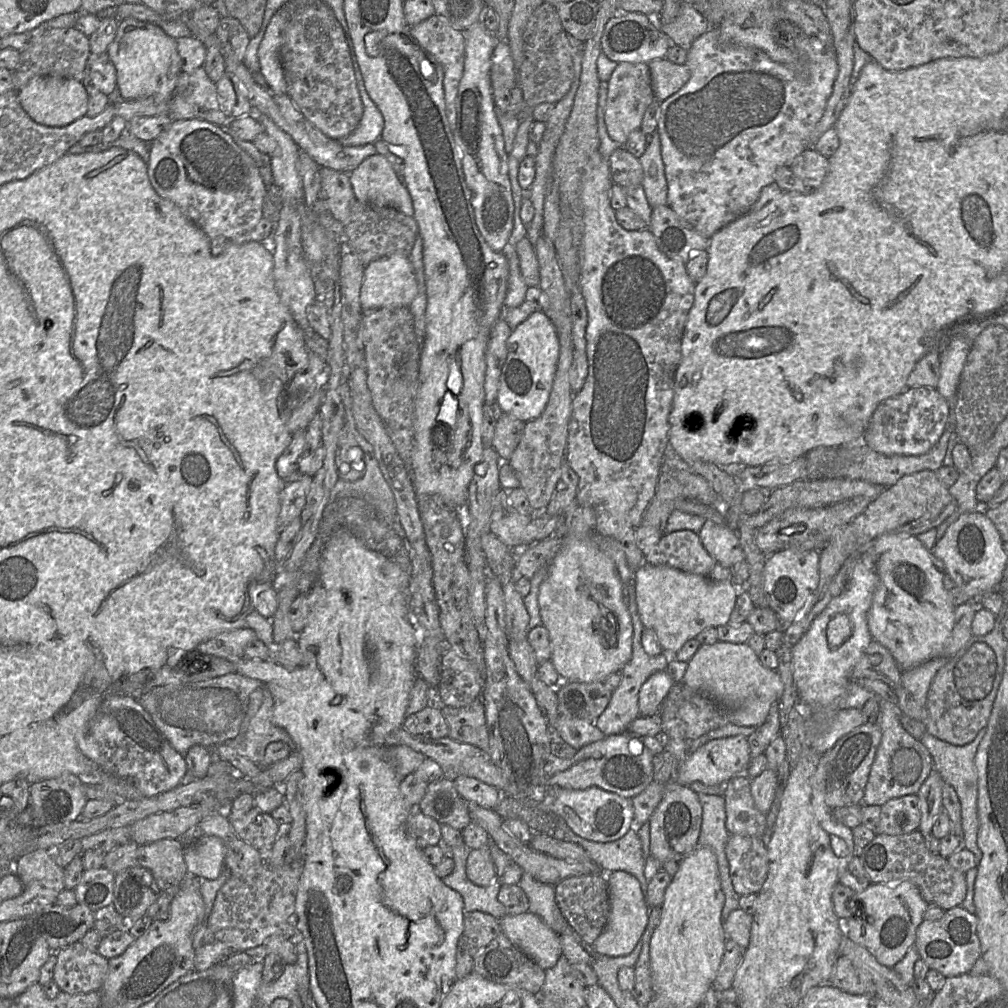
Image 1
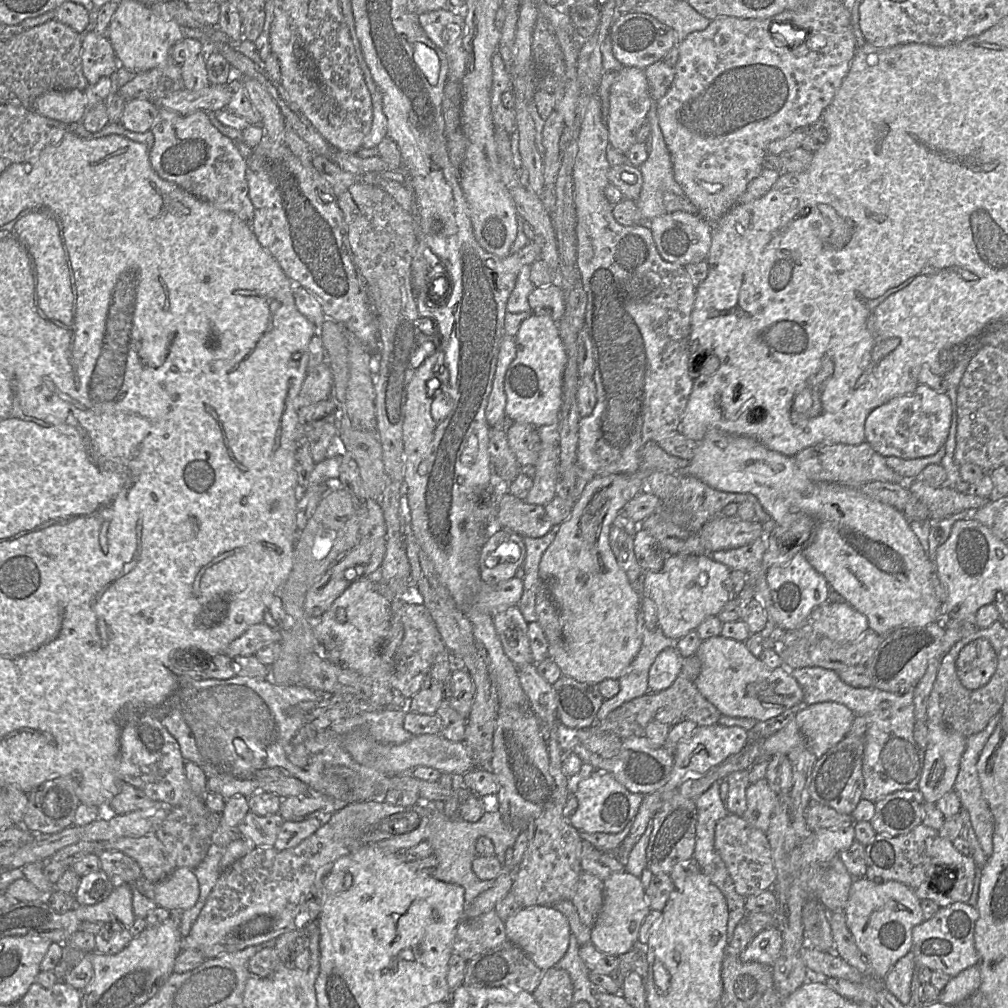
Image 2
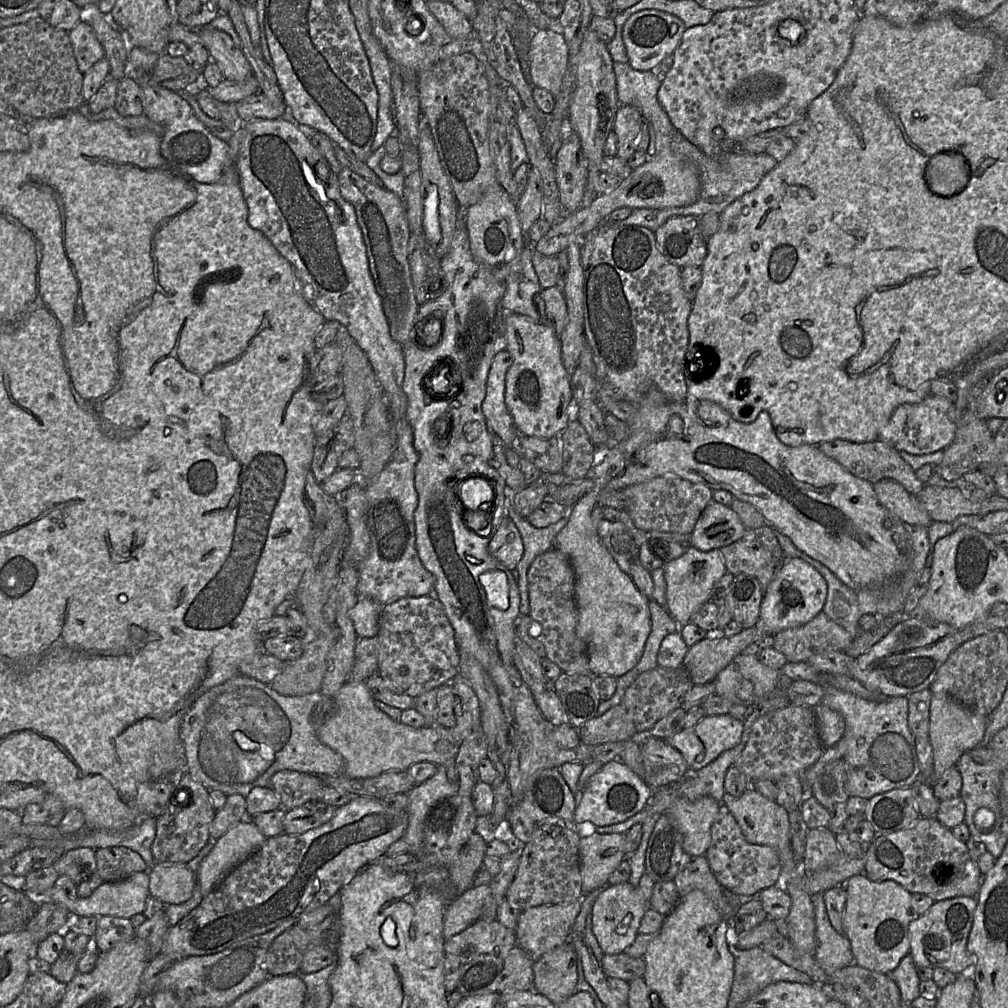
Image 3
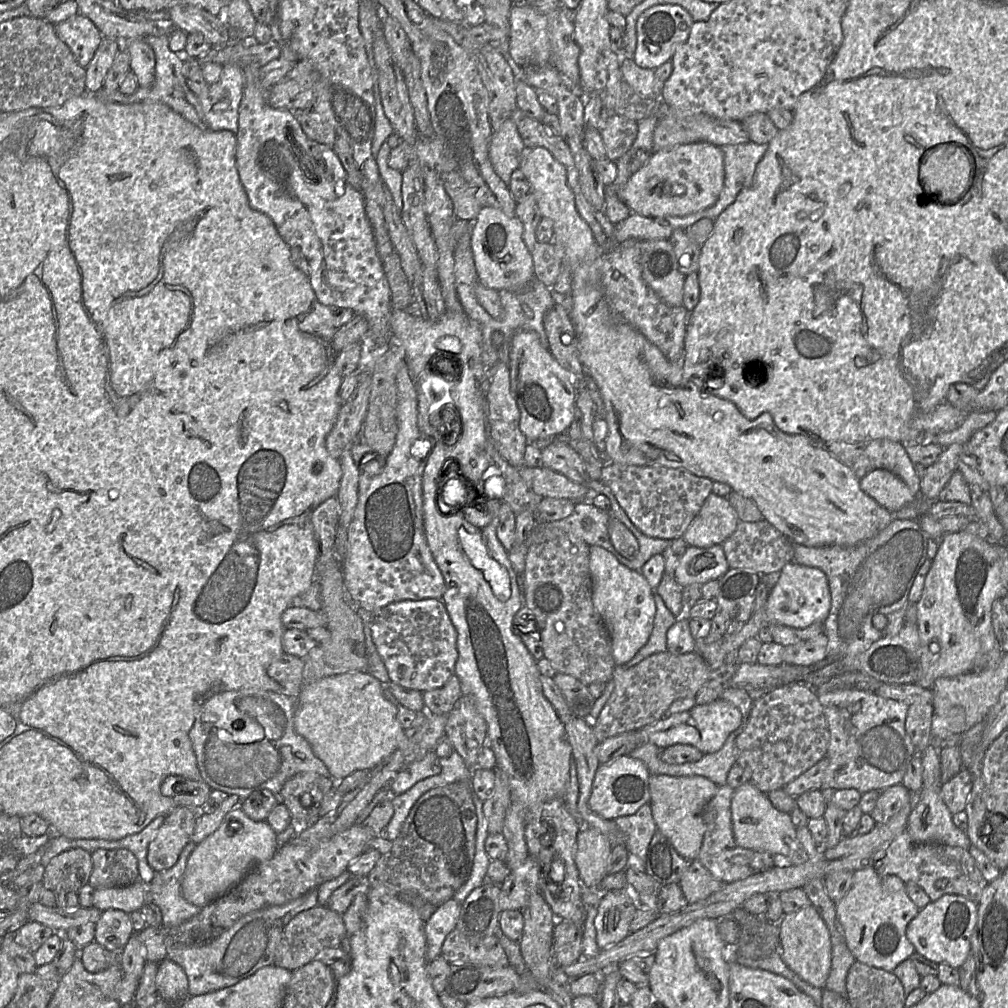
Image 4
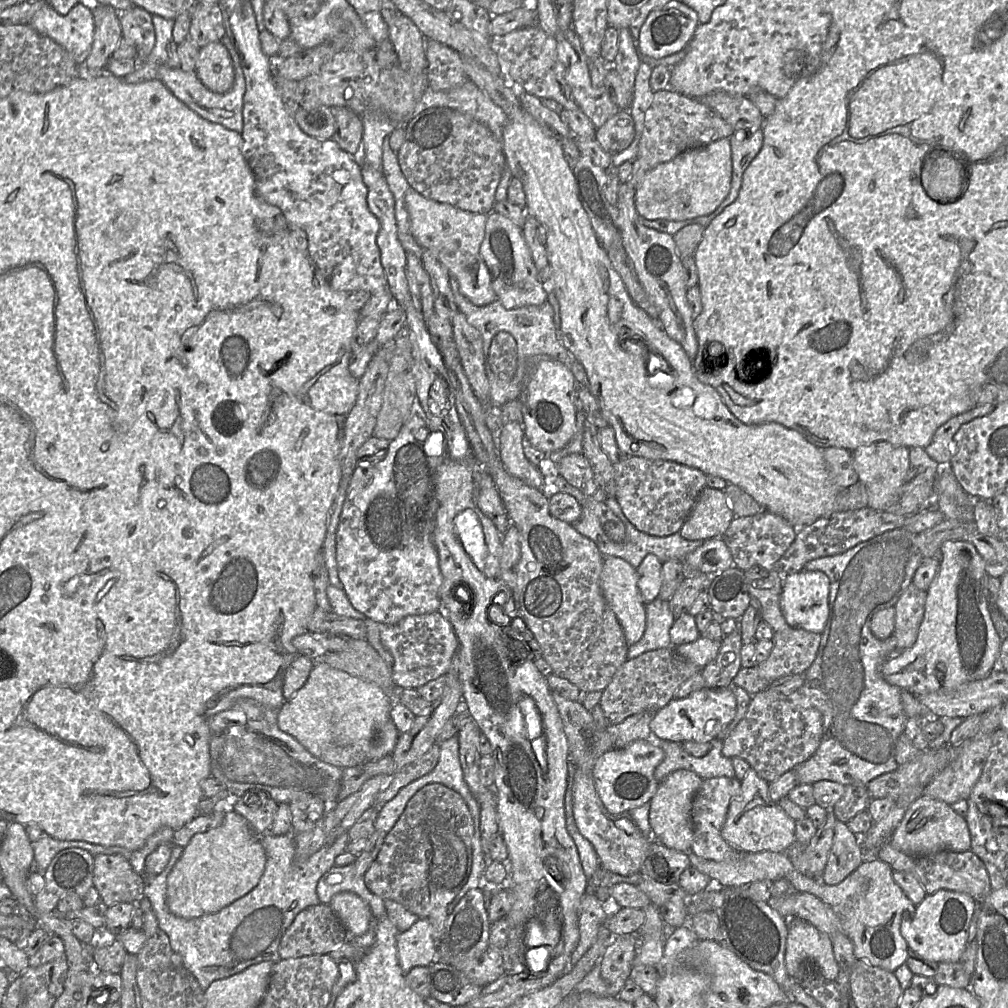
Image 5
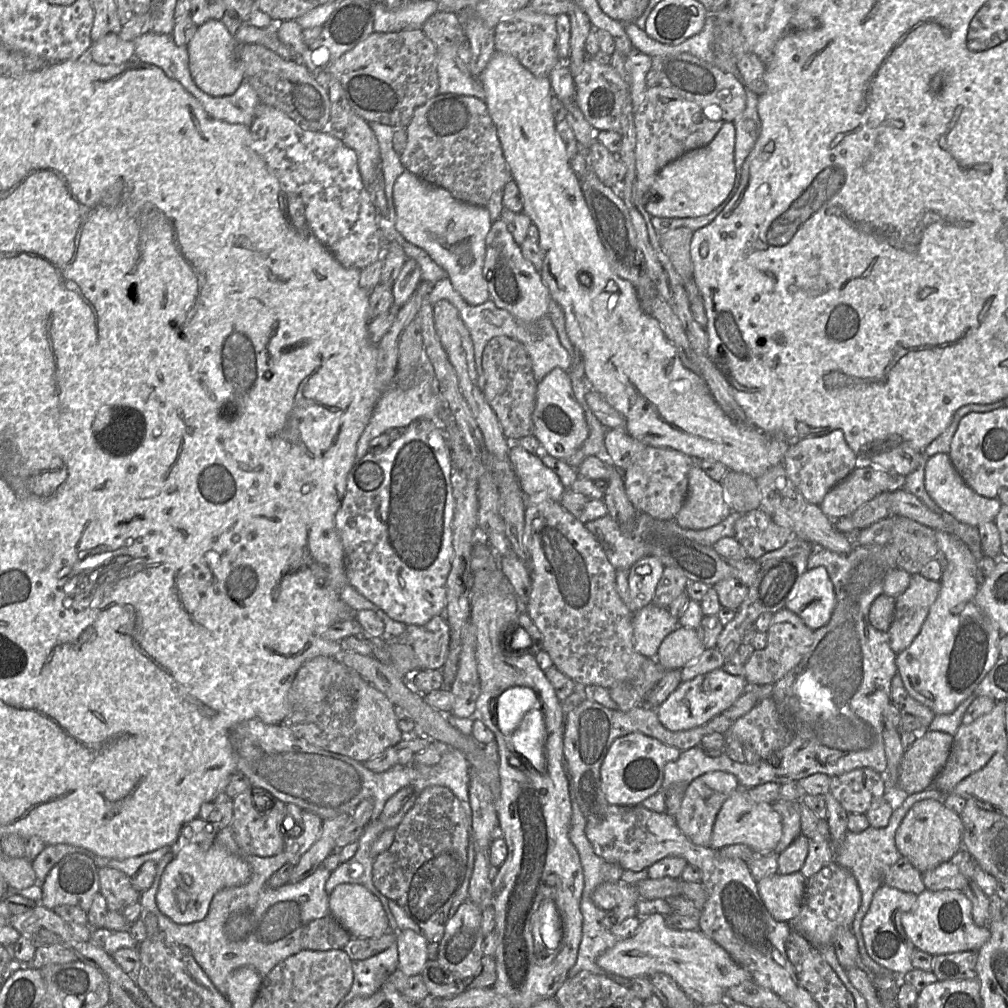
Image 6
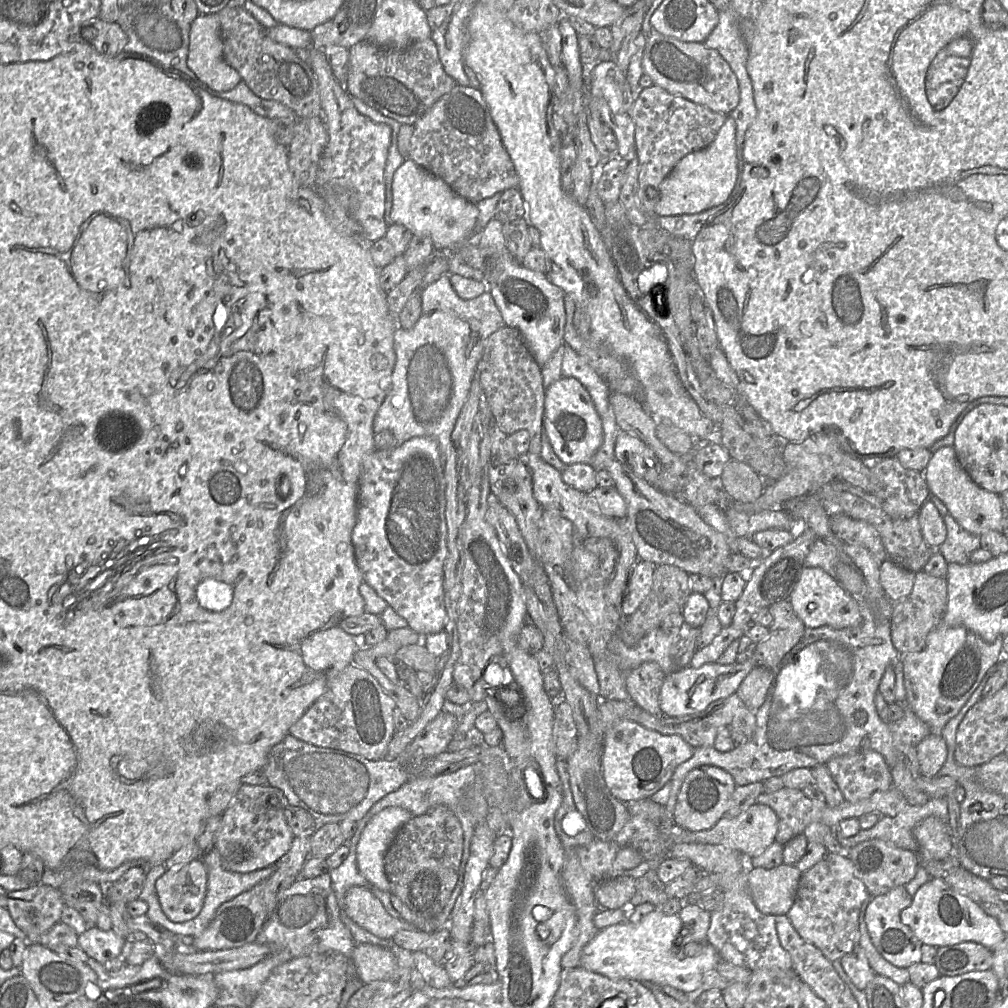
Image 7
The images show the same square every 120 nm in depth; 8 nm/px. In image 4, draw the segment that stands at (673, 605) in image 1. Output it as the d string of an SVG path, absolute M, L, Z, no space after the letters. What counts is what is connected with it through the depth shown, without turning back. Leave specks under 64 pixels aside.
M721 544L708 548L688 545L678 561L673 577L681 587L685 587L719 579L729 568Z

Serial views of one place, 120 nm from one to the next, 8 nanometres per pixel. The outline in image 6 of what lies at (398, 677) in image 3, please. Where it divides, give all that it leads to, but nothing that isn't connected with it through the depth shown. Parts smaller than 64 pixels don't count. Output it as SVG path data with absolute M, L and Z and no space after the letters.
M445 615L433 617L421 626L407 626L405 642L413 648L422 670L441 670L450 644L450 627Z

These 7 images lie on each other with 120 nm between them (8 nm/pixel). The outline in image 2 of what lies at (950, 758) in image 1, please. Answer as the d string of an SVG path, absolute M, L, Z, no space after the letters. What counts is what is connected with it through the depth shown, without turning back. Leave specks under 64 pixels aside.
M1000 712L992 717L983 730L967 738L966 748L960 760L959 771L955 778L953 790L960 799L961 807L963 807L969 815L969 820L979 844L986 856L990 857L993 853L993 829L994 818L990 811L989 805L983 796L982 788L979 782L978 772L976 768L979 754L982 751L987 740L995 730L1000 720Z

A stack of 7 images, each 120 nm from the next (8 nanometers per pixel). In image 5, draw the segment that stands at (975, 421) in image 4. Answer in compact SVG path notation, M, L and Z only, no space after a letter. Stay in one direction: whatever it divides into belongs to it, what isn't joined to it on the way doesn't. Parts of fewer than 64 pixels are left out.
M992 404L977 405L975 408L949 419L935 431L931 443L924 448L927 454L937 463L950 464L955 454L954 435L960 426L992 413L995 407Z

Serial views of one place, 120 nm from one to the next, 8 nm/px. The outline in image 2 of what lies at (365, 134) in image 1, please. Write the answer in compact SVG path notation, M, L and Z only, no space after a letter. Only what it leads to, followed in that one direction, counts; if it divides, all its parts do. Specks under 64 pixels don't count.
M357 58L363 78L369 90L372 104L372 122L370 131L364 137L361 147L376 148L380 141L387 135L387 118L383 113L382 95L374 82L367 63L361 63Z

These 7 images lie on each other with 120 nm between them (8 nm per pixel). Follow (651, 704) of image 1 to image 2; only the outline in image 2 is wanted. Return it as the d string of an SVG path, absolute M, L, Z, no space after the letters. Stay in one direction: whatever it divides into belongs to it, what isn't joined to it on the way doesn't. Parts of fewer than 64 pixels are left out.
M676 648L662 650L649 669L648 692L667 689L681 673L683 659Z

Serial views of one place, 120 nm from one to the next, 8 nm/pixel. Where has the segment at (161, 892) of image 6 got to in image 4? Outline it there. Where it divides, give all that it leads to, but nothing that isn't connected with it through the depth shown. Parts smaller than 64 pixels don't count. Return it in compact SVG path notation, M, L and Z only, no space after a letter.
M239 807L228 812L218 829L197 844L189 856L181 881L183 897L203 908L235 888L259 863L273 857L278 849L277 834L266 821L250 819Z

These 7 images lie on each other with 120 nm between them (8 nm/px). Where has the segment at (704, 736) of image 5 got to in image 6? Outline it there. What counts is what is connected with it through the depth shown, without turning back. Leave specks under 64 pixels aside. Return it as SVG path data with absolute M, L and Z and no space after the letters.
M722 668L698 675L688 681L681 681L656 709L658 719L671 731L688 730L704 725L730 708L741 695L746 684L745 677L730 675Z

